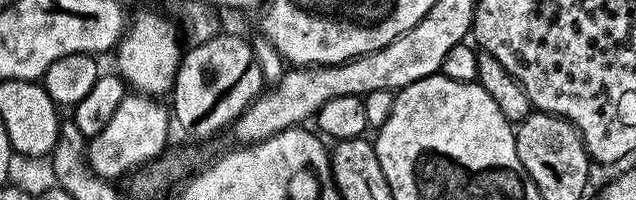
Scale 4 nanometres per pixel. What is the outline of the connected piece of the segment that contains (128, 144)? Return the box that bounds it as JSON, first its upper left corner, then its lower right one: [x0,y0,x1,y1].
[88,94,170,180]

